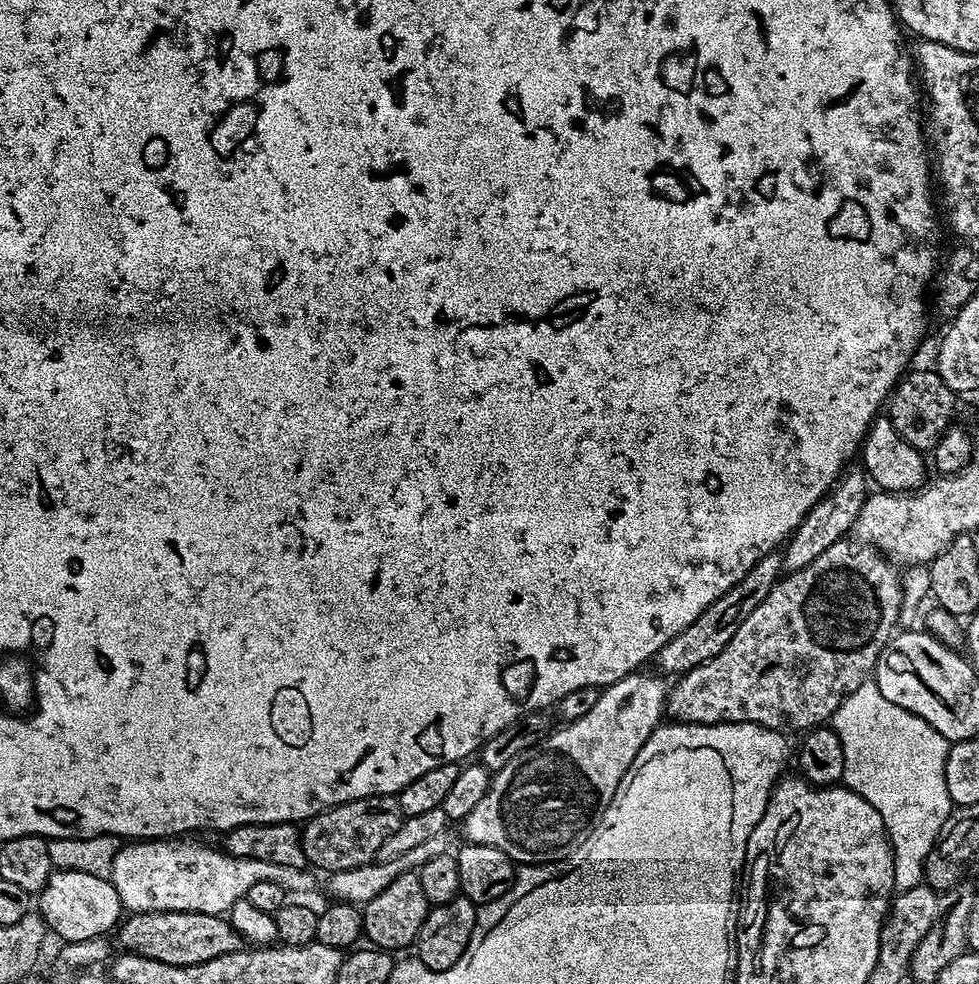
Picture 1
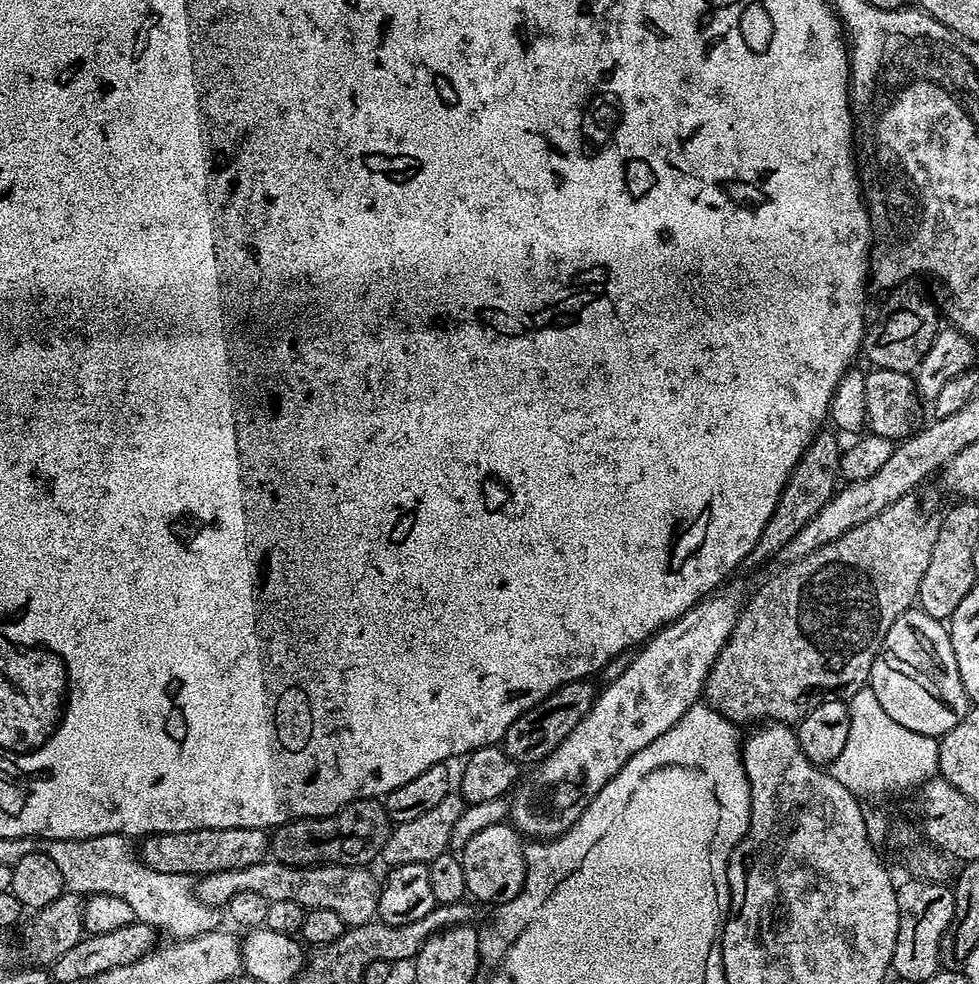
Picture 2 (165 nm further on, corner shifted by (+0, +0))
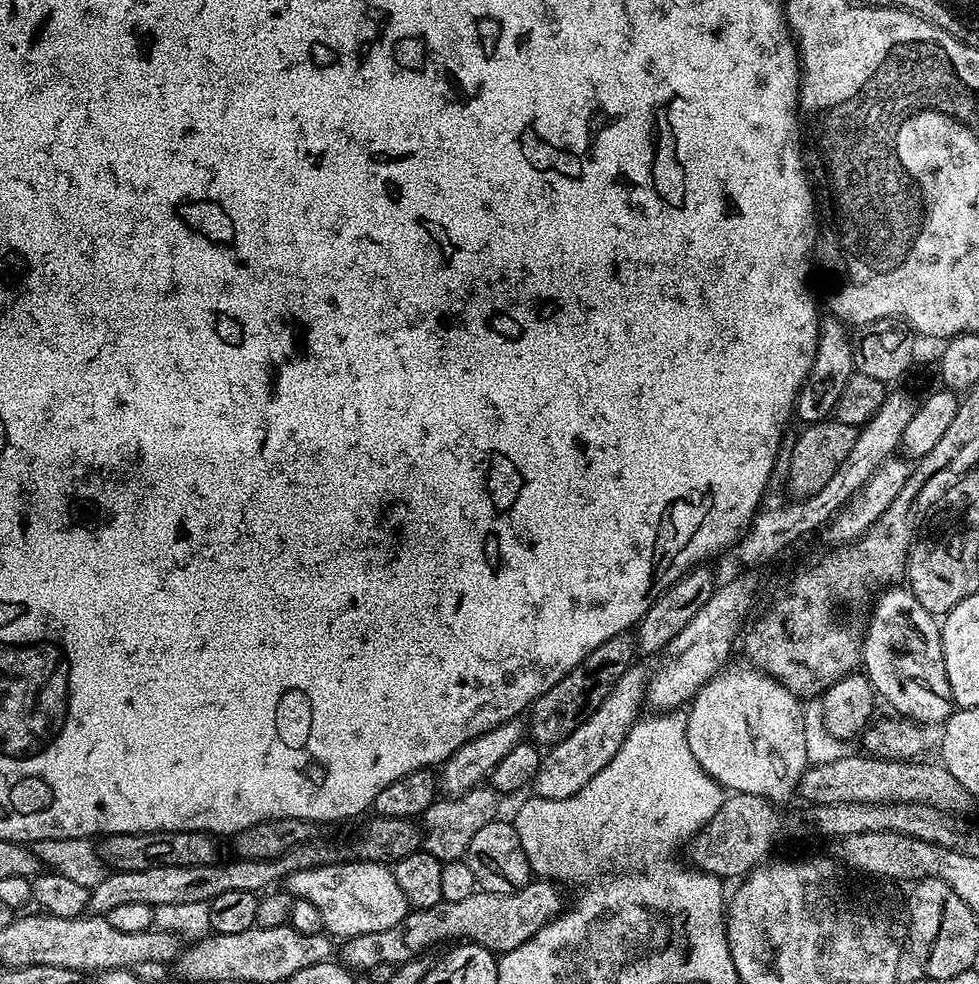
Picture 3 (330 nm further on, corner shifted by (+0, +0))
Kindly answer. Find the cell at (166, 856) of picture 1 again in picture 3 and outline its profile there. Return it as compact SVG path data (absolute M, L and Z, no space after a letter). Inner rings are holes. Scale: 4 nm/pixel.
M369 860L298 870L293 876L287 877L286 888L295 899L305 900L310 902L310 906L315 906L323 931L336 938L361 936L374 930L390 930L394 922L402 922L404 915L410 911L408 899L402 890L398 890L392 868Z

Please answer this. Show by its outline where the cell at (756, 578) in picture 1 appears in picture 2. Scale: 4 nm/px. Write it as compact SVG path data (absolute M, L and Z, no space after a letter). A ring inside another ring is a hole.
M821 431L812 437L810 446L802 454L802 458L796 463L792 476L786 482L782 494L778 498L778 506L774 506L774 514L770 514L770 522L762 530L758 542L748 552L747 563L760 564L763 560L779 557L780 551L787 546L816 515L826 506L837 491L838 473L840 470L840 455L842 444L839 444L830 433Z

